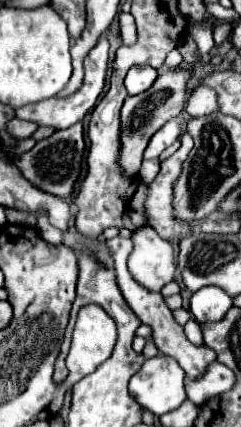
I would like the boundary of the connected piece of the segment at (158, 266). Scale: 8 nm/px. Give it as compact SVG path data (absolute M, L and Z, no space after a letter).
M153 227L133 233L133 253L129 257L131 275L149 291L161 291L161 287L173 281L177 263L171 243L161 239Z

